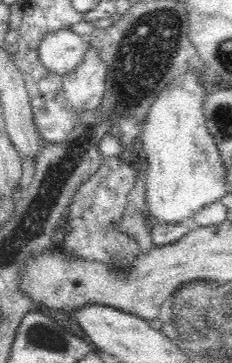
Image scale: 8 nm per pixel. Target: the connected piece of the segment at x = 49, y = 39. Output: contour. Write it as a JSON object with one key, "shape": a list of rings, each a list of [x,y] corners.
{"shape":[[[60,29],[44,35],[37,52],[44,67],[62,77],[82,65],[88,49],[90,42],[86,37],[72,30]]]}

